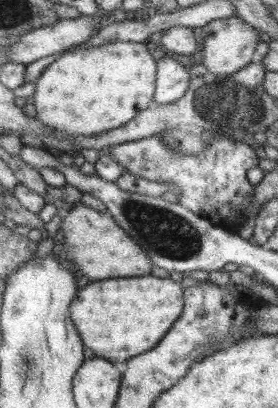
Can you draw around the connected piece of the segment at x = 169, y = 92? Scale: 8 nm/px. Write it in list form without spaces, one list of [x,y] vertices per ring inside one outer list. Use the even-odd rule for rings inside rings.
[[[169,55],[156,60],[155,92],[156,104],[170,104],[181,98],[189,86],[188,67],[180,66]]]

